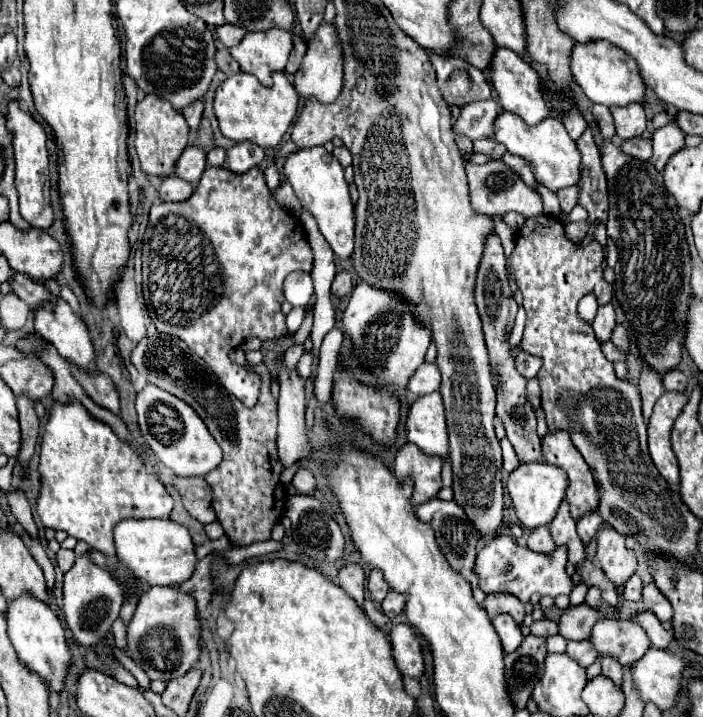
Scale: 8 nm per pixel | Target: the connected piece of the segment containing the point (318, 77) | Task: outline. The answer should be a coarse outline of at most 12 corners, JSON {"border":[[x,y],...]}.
{"border":[[322,21],[294,87],[332,103],[342,89],[342,49],[334,23]]}

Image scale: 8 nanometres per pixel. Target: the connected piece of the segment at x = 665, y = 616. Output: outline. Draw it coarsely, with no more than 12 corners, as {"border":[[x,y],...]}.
{"border":[[654,583],[644,585],[642,603],[660,621],[672,619],[668,599]]}

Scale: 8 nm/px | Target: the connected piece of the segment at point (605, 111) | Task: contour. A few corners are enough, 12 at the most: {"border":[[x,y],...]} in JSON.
{"border":[[594,105],[602,137],[614,137],[614,117],[606,105]]}

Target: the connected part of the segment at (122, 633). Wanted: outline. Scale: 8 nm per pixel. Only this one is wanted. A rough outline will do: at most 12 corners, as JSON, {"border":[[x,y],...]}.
{"border":[[118,618],[111,627],[116,646],[127,646],[126,626]]}

